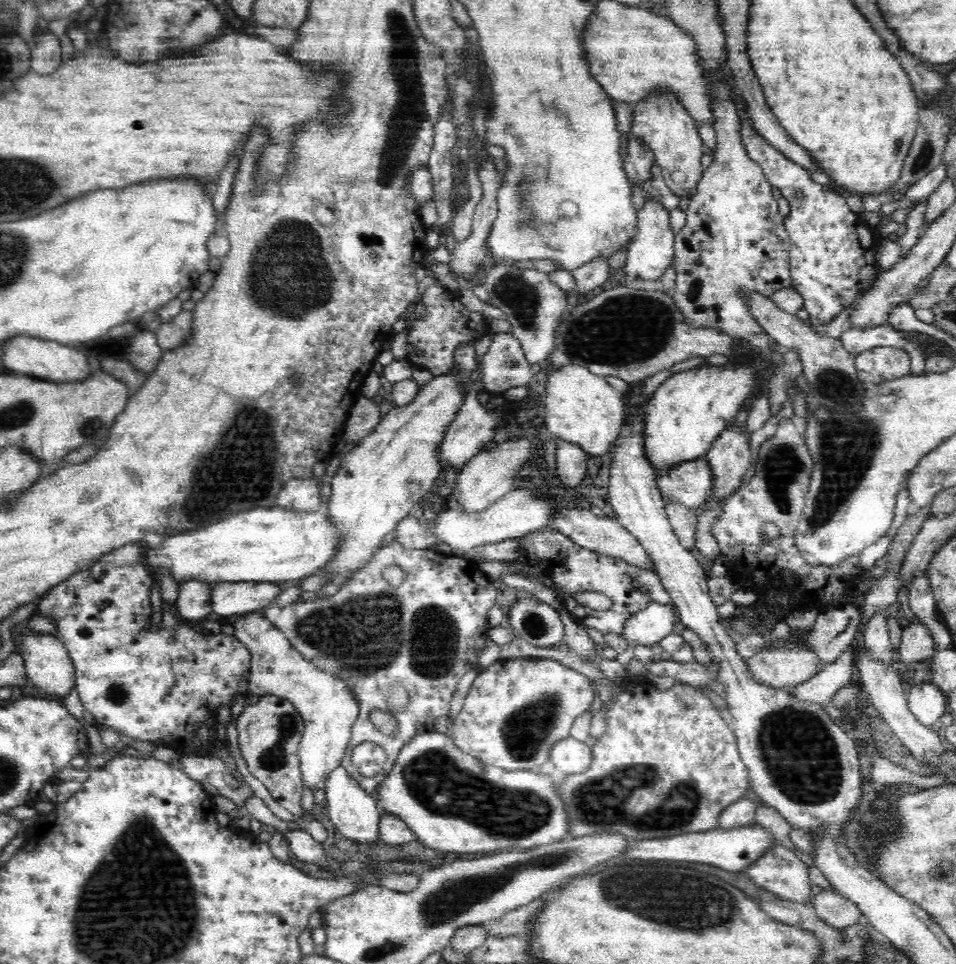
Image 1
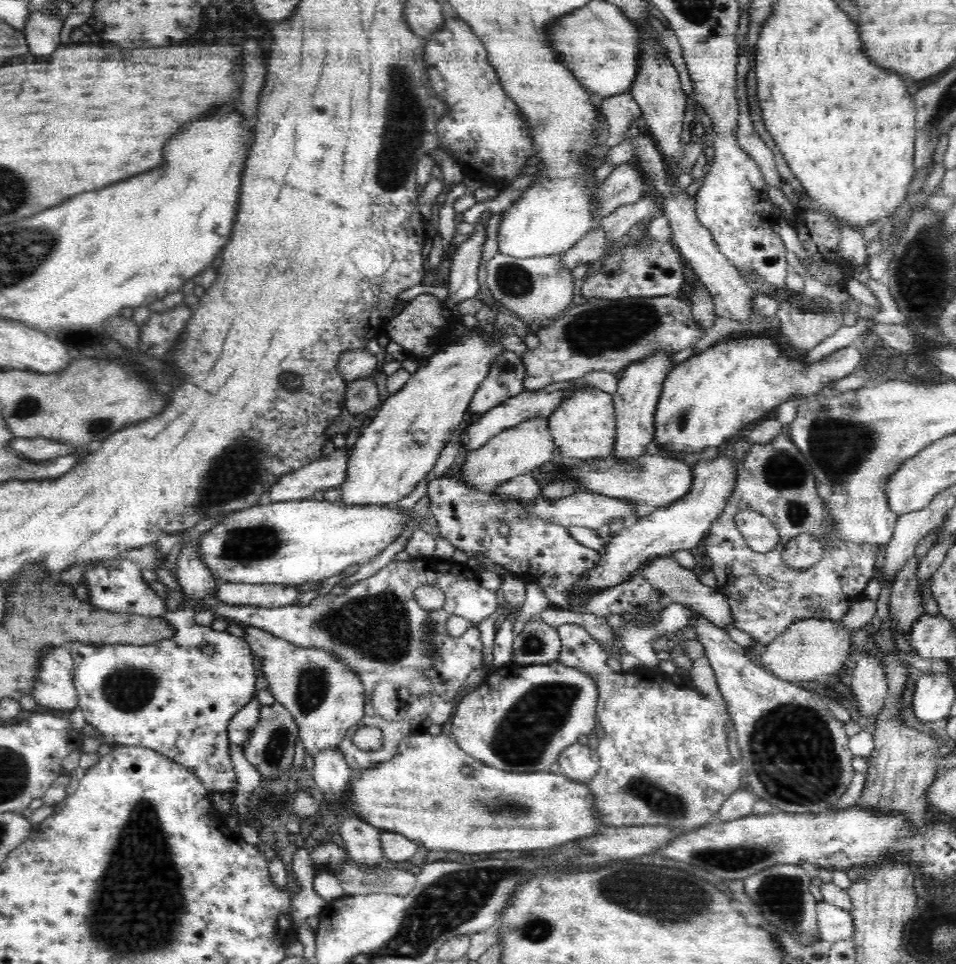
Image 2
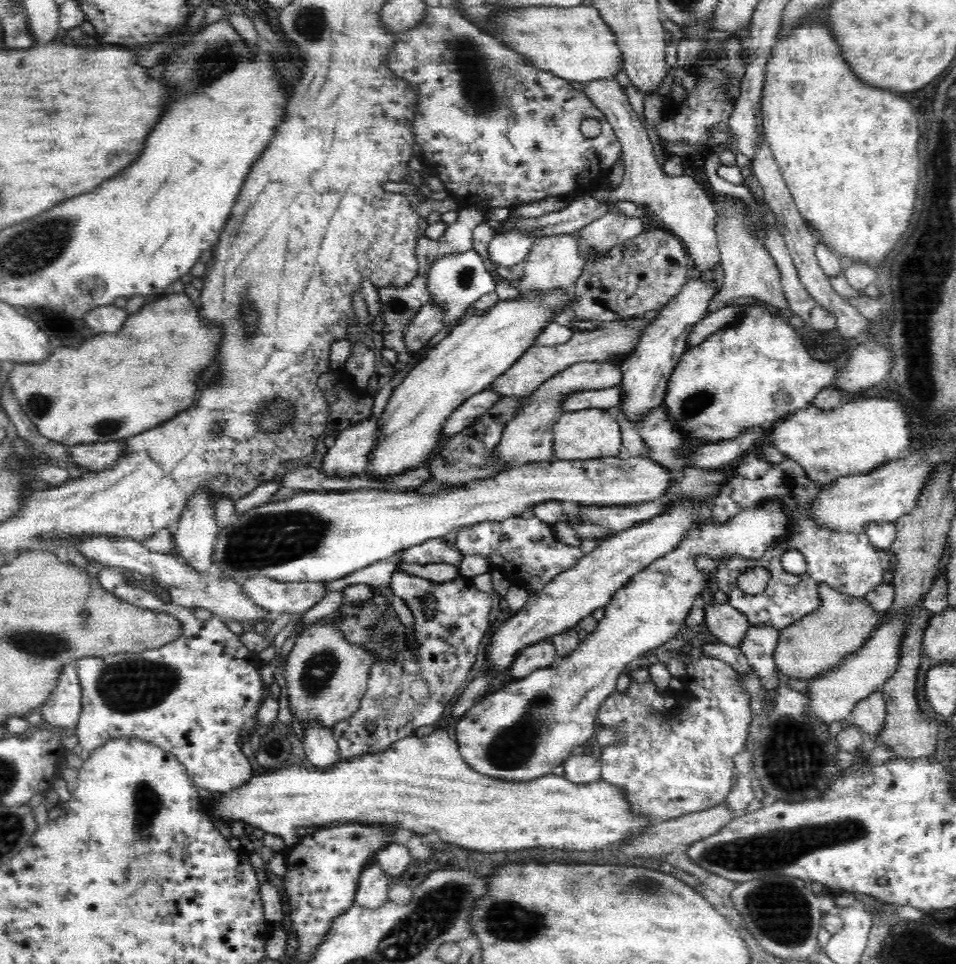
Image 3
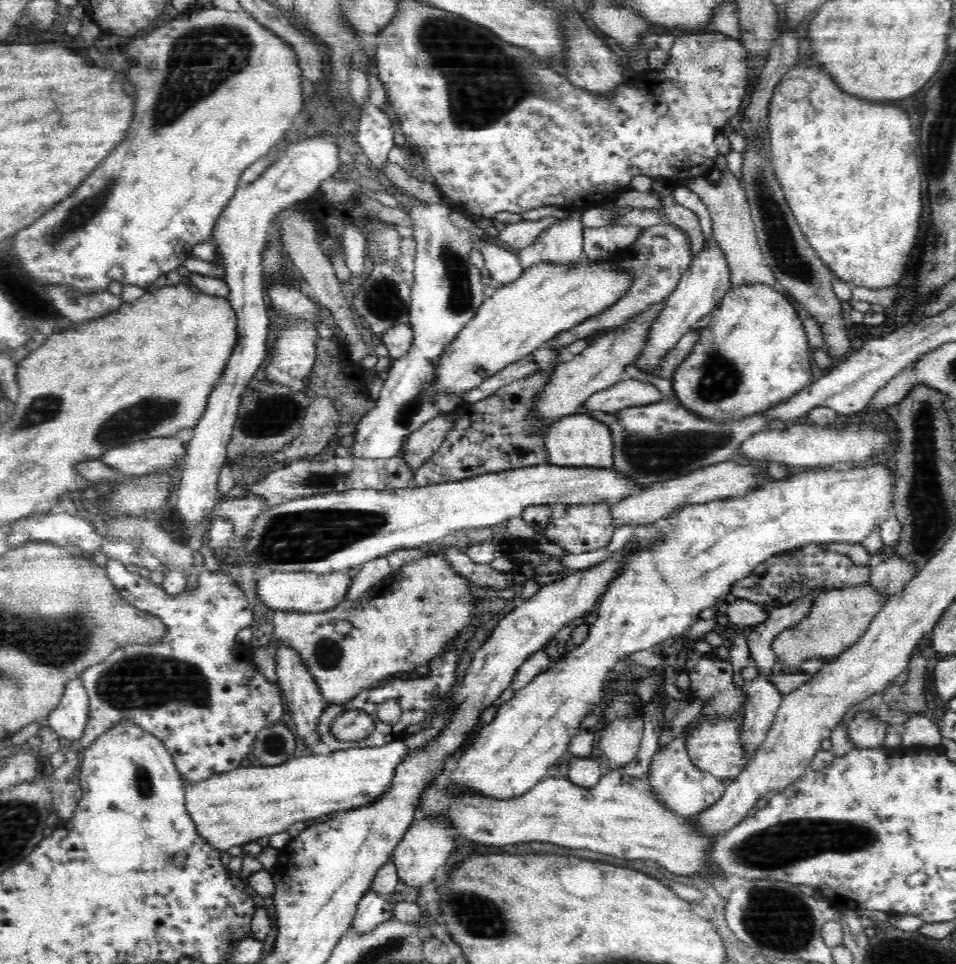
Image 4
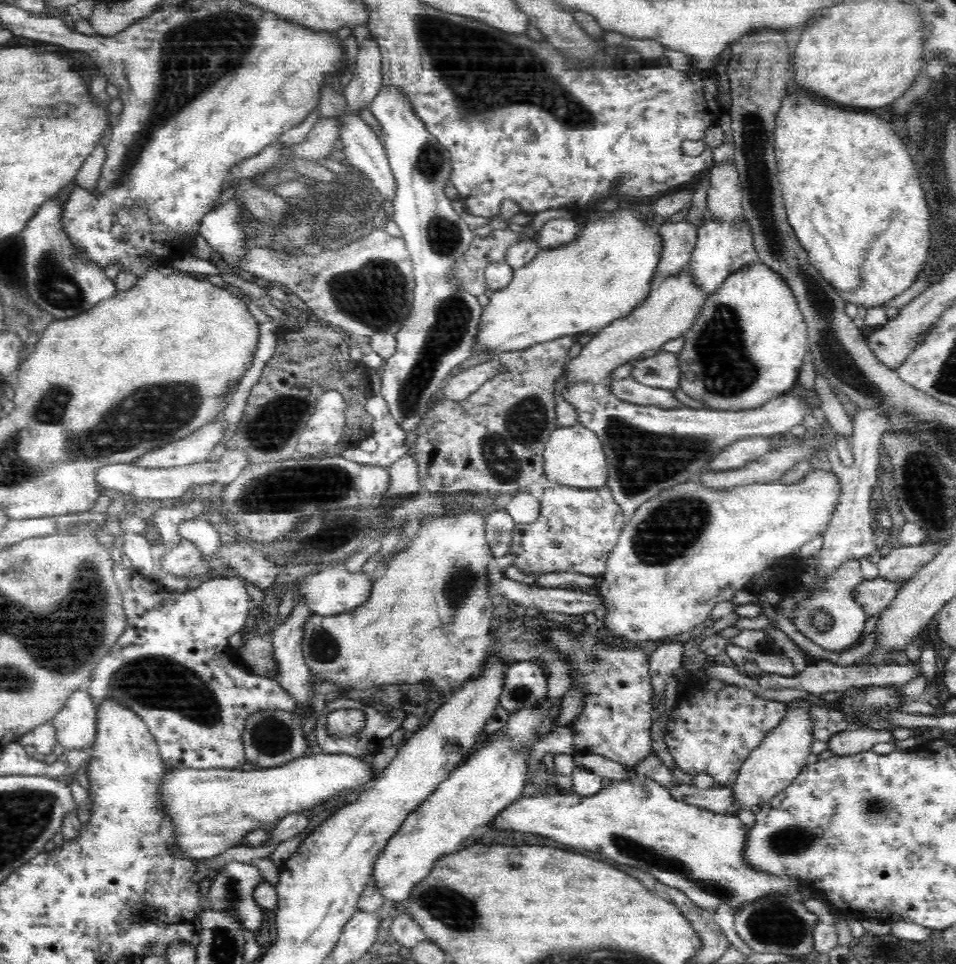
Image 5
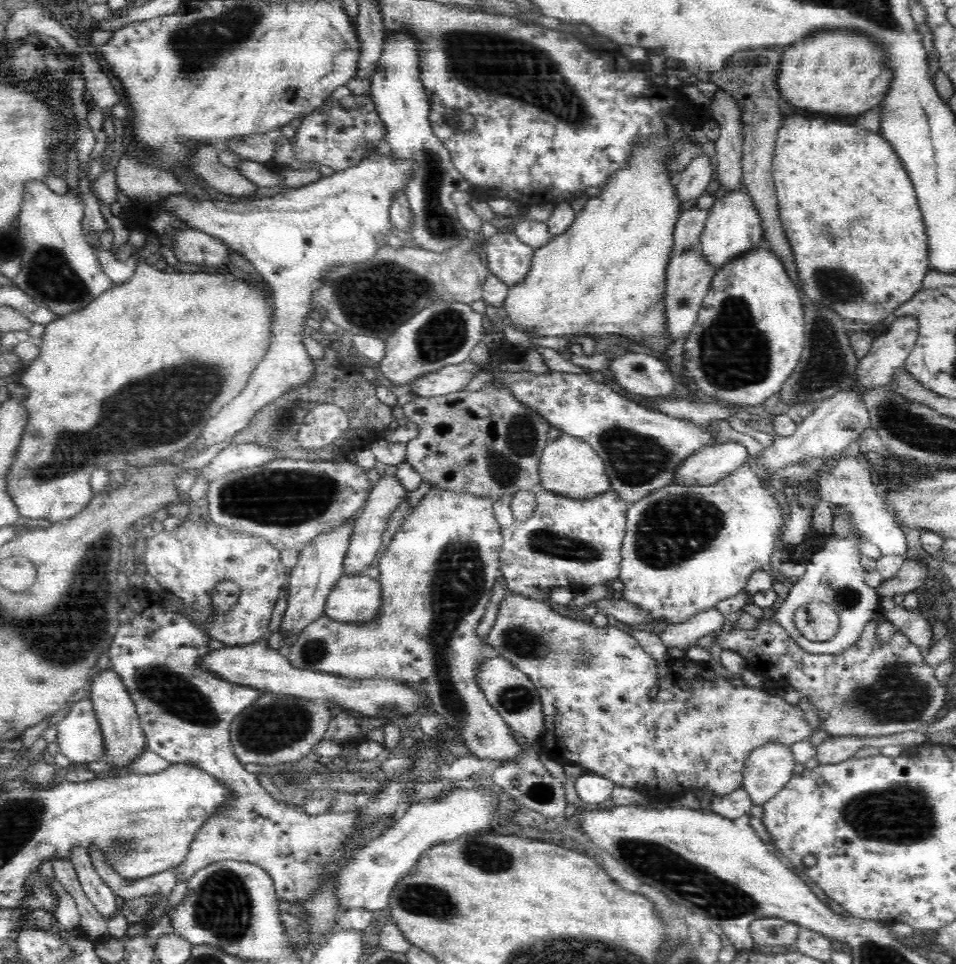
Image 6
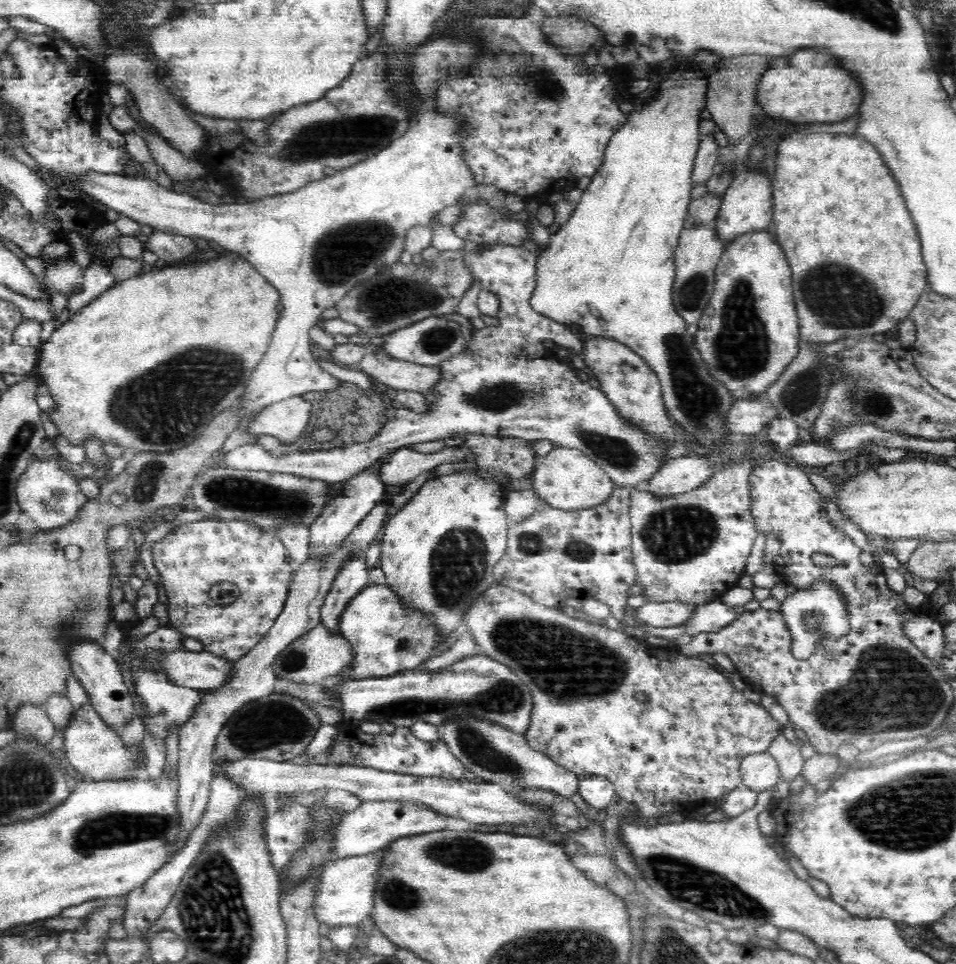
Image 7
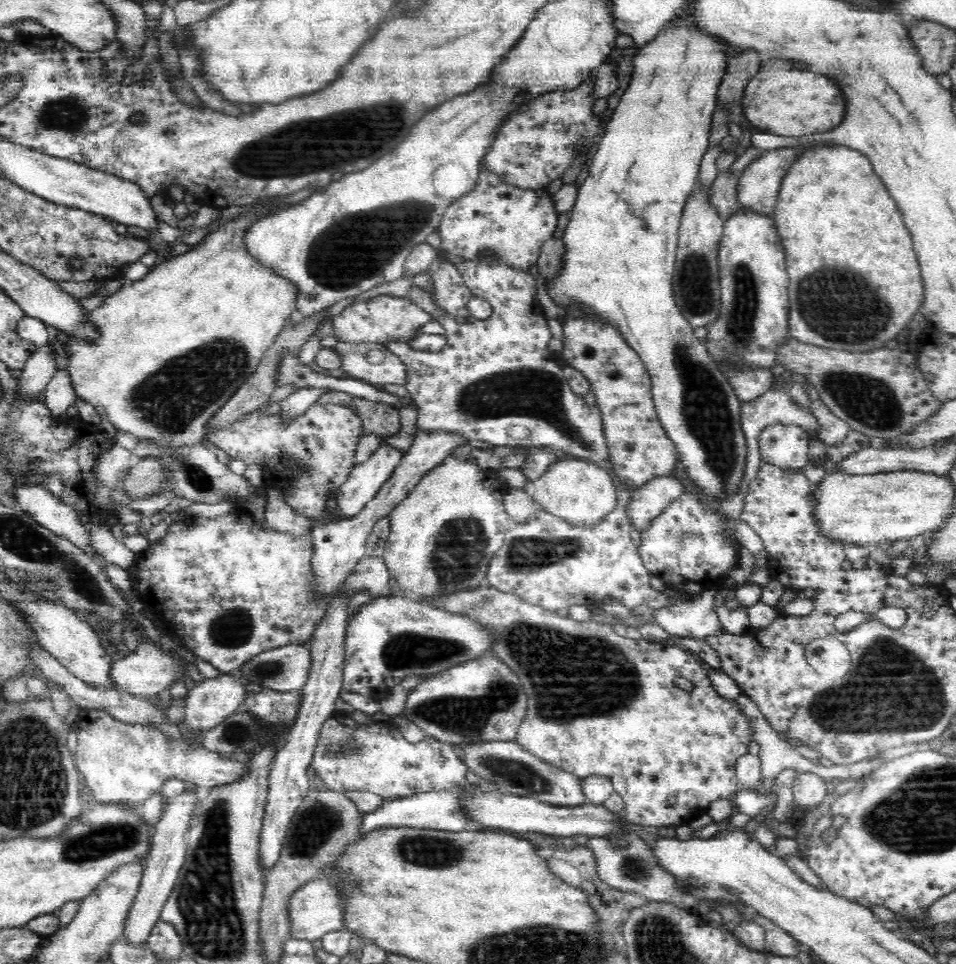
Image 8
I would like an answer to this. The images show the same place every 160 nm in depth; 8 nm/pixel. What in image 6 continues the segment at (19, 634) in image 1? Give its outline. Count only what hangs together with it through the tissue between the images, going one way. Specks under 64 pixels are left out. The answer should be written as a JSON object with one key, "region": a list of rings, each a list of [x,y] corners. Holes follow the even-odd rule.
{"region":[[[89,698],[73,703],[72,707],[66,711],[65,717],[56,726],[59,752],[64,754],[71,764],[83,766],[84,763],[104,759],[106,756],[105,737],[93,710],[93,703]]]}

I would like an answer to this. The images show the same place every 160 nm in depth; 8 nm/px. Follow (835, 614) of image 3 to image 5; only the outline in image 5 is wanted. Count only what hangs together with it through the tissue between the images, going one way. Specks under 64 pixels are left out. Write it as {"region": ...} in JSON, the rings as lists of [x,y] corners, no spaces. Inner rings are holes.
{"region":[[[879,576],[873,580],[864,579],[853,588],[853,598],[863,608],[865,618],[883,611],[891,600],[897,598],[898,591],[908,580],[886,580]]]}

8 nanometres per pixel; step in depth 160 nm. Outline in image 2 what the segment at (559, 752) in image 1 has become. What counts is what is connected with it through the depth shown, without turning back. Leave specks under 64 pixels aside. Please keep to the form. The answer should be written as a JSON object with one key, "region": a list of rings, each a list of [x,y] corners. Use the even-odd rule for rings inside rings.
{"region":[[[578,742],[566,747],[557,763],[562,772],[573,781],[589,781],[599,771],[599,756],[596,750]]]}

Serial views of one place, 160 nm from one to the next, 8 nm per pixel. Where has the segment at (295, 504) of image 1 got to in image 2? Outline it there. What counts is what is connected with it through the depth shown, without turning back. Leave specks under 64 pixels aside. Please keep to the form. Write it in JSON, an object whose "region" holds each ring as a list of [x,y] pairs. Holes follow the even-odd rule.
{"region":[[[336,448],[317,462],[286,474],[270,488],[272,502],[313,499],[316,493],[342,485],[349,467],[350,451]]]}

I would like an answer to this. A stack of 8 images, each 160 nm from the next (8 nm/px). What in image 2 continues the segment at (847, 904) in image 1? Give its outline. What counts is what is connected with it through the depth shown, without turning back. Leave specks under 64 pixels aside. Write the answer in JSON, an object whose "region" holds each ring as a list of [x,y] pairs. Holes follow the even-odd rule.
{"region":[[[822,901],[817,902],[816,911],[821,940],[835,943],[852,939],[855,932],[854,920],[848,910]]]}

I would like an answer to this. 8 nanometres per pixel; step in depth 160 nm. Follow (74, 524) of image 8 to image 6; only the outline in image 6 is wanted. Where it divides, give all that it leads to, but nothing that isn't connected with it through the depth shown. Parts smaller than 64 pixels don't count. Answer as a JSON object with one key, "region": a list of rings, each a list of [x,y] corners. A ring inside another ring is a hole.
{"region":[[[138,249],[138,250],[136,250],[136,251],[135,251],[135,252],[134,252],[134,253],[133,253],[133,254],[132,254],[132,255],[134,255],[134,257],[138,257],[138,262],[137,262],[137,265],[136,265],[136,268],[135,268],[135,271],[134,271],[134,274],[133,274],[133,275],[132,275],[132,276],[131,276],[131,278],[130,278],[130,280],[128,280],[128,281],[127,281],[127,282],[124,282],[124,283],[122,283],[122,286],[118,286],[118,285],[117,285],[117,284],[116,284],[116,285],[115,285],[115,286],[114,286],[114,287],[112,287],[112,288],[110,288],[110,290],[106,290],[106,292],[102,292],[102,294],[100,294],[100,296],[98,296],[98,298],[95,298],[95,299],[94,299],[94,300],[93,300],[93,301],[92,301],[92,302],[91,302],[91,303],[90,303],[90,304],[87,304],[87,305],[86,305],[86,308],[83,308],[83,309],[82,309],[82,310],[78,310],[78,311],[76,311],[76,312],[72,312],[72,314],[68,314],[68,315],[63,315],[63,316],[62,316],[62,317],[58,317],[58,318],[57,318],[57,319],[56,319],[56,320],[53,320],[53,321],[52,321],[52,322],[49,322],[49,323],[48,323],[48,324],[47,324],[47,325],[45,325],[45,331],[44,331],[44,334],[43,334],[43,335],[42,335],[42,336],[41,336],[41,338],[42,338],[42,342],[41,342],[41,344],[40,344],[40,347],[39,347],[39,355],[38,355],[38,356],[37,356],[37,357],[36,357],[36,358],[35,358],[35,359],[34,359],[34,360],[33,360],[33,361],[32,361],[32,362],[30,362],[30,363],[28,363],[28,364],[26,364],[26,365],[25,365],[25,367],[24,367],[24,368],[23,368],[23,370],[22,370],[22,372],[21,372],[21,376],[20,376],[20,384],[21,384],[21,386],[24,386],[24,388],[26,388],[26,390],[28,390],[28,394],[29,394],[29,395],[28,395],[28,396],[27,396],[27,397],[26,397],[26,399],[25,399],[25,401],[24,401],[24,402],[23,402],[23,403],[24,403],[24,407],[25,407],[25,409],[26,409],[26,410],[27,410],[27,413],[28,413],[28,420],[26,420],[26,428],[24,428],[24,434],[22,434],[22,442],[20,442],[20,446],[18,446],[18,454],[16,454],[16,460],[14,460],[14,462],[12,462],[12,466],[10,466],[10,472],[8,472],[8,473],[6,473],[6,474],[5,474],[5,479],[6,479],[6,480],[8,480],[8,486],[7,486],[7,488],[6,488],[6,491],[7,491],[7,492],[8,492],[8,495],[10,495],[10,499],[12,499],[12,501],[13,501],[13,502],[14,502],[14,503],[15,503],[15,504],[16,504],[16,505],[17,505],[17,507],[18,507],[18,510],[19,510],[19,513],[20,513],[20,514],[21,514],[21,516],[22,516],[22,519],[27,519],[27,518],[39,518],[39,519],[40,519],[40,518],[42,518],[42,519],[46,519],[46,520],[50,520],[50,521],[51,521],[51,522],[52,522],[52,523],[58,523],[58,522],[62,522],[62,521],[64,521],[64,520],[66,520],[66,519],[70,519],[70,518],[72,518],[72,517],[73,517],[73,516],[76,516],[76,514],[78,514],[78,512],[82,512],[82,510],[84,510],[84,508],[86,508],[86,507],[88,507],[88,506],[89,506],[89,503],[90,503],[90,502],[91,502],[91,501],[92,501],[92,498],[95,498],[95,496],[96,496],[96,495],[95,495],[95,493],[94,493],[94,492],[93,492],[93,489],[92,489],[92,486],[91,486],[91,480],[90,480],[90,476],[91,476],[91,474],[92,474],[92,473],[94,473],[94,470],[97,470],[97,469],[102,469],[102,467],[104,467],[104,466],[105,466],[105,465],[106,465],[106,462],[107,462],[107,461],[108,461],[108,460],[110,460],[110,459],[118,459],[118,458],[123,458],[123,457],[124,457],[124,456],[128,456],[128,455],[130,455],[130,456],[135,456],[135,457],[136,457],[136,458],[137,458],[137,459],[138,459],[138,460],[139,460],[139,462],[140,462],[140,463],[141,463],[141,462],[142,462],[142,463],[144,463],[144,464],[146,464],[146,463],[147,463],[147,462],[152,462],[152,460],[164,460],[164,459],[166,459],[166,458],[172,458],[172,457],[173,457],[173,456],[174,456],[174,455],[176,455],[176,454],[177,454],[177,455],[178,455],[178,454],[180,454],[180,453],[181,453],[181,452],[182,452],[182,451],[183,451],[183,450],[184,450],[184,448],[188,448],[188,447],[189,447],[189,446],[190,446],[190,443],[194,443],[194,440],[197,440],[197,439],[198,439],[198,438],[200,438],[200,435],[201,435],[201,434],[202,434],[202,433],[203,433],[203,432],[204,432],[204,431],[205,431],[205,428],[206,428],[206,424],[208,424],[208,423],[209,423],[209,421],[210,421],[210,420],[211,420],[211,419],[213,419],[213,416],[216,416],[216,414],[218,414],[218,411],[219,411],[219,410],[222,410],[222,408],[224,408],[224,406],[226,406],[226,404],[228,404],[228,403],[229,403],[229,402],[230,402],[230,401],[231,401],[231,400],[234,400],[234,397],[235,397],[235,396],[238,396],[238,393],[239,393],[239,392],[240,392],[240,391],[241,391],[241,390],[242,390],[242,389],[243,389],[243,388],[244,388],[244,387],[245,387],[245,386],[246,386],[246,384],[248,384],[248,378],[250,378],[250,375],[251,375],[251,374],[252,374],[252,371],[253,371],[253,370],[254,370],[254,368],[256,368],[256,366],[258,366],[258,362],[260,362],[260,361],[261,361],[261,360],[262,360],[262,358],[264,358],[264,354],[266,354],[266,351],[267,351],[267,348],[268,348],[268,344],[270,344],[270,343],[271,343],[271,338],[270,338],[270,336],[271,336],[271,332],[272,332],[272,329],[271,329],[271,328],[270,328],[270,326],[271,326],[271,323],[270,323],[270,321],[271,321],[271,317],[272,317],[272,316],[273,316],[273,309],[272,309],[272,304],[270,304],[270,306],[268,306],[268,302],[266,302],[266,299],[267,299],[267,298],[266,298],[266,294],[264,294],[264,291],[263,291],[263,290],[256,290],[256,288],[252,288],[252,286],[250,286],[250,284],[246,284],[246,282],[242,282],[242,280],[238,280],[238,278],[236,278],[236,275],[234,275],[234,276],[222,276],[222,274],[220,274],[220,276],[218,276],[218,274],[204,274],[204,272],[191,272],[191,273],[185,273],[185,272],[180,272],[180,271],[177,271],[177,270],[173,270],[173,269],[168,269],[168,270],[165,270],[165,271],[158,271],[158,270],[157,270],[157,269],[156,269],[156,267],[155,267],[155,265],[152,265],[152,264],[149,264],[149,263],[148,263],[148,262],[146,262],[146,258],[144,258],[144,257],[139,257],[139,256],[138,256],[138,255],[137,255],[137,252],[138,252],[138,251],[139,251],[139,249]]]}

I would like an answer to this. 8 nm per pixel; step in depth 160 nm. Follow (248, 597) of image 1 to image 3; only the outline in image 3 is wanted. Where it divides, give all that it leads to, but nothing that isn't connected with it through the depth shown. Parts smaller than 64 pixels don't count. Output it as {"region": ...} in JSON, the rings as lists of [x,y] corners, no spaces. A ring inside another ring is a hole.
{"region":[[[254,576],[246,579],[243,591],[257,604],[270,613],[288,612],[294,615],[304,613],[312,608],[328,592],[324,588],[325,581],[280,581],[266,576]]]}

